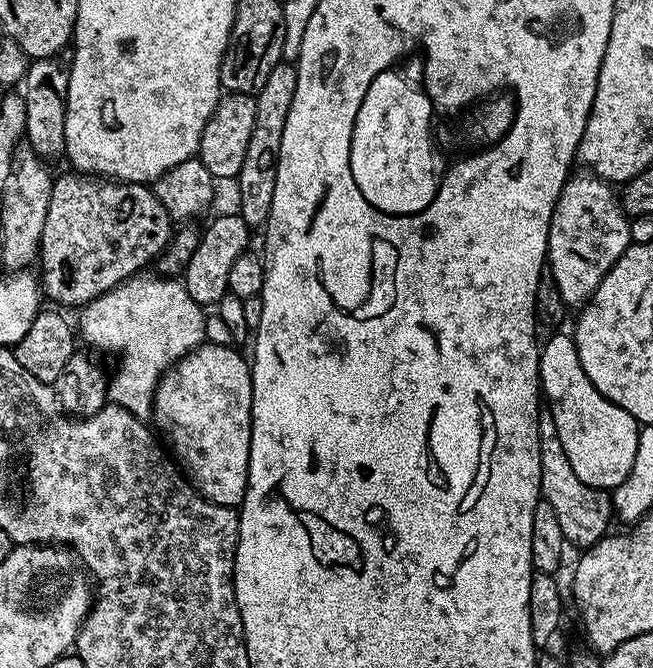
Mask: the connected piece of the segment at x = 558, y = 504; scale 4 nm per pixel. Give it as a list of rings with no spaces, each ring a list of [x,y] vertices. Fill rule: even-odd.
[[[548,406],[541,407],[538,418],[538,438],[540,439],[540,457],[542,458],[542,478],[540,494],[550,506],[554,506],[554,514],[558,514],[558,523],[562,525],[562,534],[569,545],[577,544],[583,550],[599,542],[603,536],[609,535],[608,523],[614,520],[612,497],[607,491],[592,488],[582,482],[574,474],[566,451],[558,438],[552,410]]]

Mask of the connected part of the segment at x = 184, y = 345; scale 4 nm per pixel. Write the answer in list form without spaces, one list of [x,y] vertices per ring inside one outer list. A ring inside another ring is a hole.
[[[137,274],[125,280],[123,284],[119,284],[117,288],[111,288],[98,299],[83,305],[79,309],[78,336],[83,343],[85,340],[89,344],[87,345],[89,349],[101,348],[104,352],[117,352],[120,355],[120,365],[117,366],[116,373],[111,373],[108,381],[107,399],[117,404],[119,408],[130,410],[130,414],[148,418],[152,414],[152,395],[156,393],[160,377],[173,367],[176,361],[205,343],[206,312],[201,304],[194,302],[194,298],[190,298],[190,294],[179,279],[165,278],[160,274],[144,275],[148,274]]]

